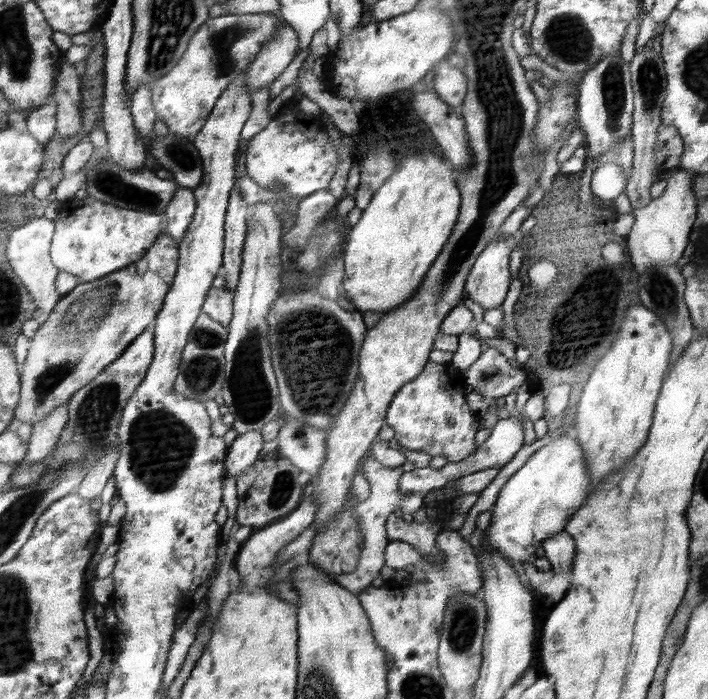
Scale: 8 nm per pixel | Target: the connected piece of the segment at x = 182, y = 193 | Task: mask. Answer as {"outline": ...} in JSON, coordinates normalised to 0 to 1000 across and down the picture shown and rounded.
{"outline":[[[258,266],[250,273],[246,286],[243,286],[233,303],[239,313],[234,332],[257,345],[267,333],[270,320],[275,316],[278,295],[280,288],[275,272]]]}

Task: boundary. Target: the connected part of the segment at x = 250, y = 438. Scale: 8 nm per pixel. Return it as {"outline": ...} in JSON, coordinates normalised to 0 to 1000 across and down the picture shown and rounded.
{"outline":[[[353,615],[336,621],[328,634],[326,647],[321,652],[321,671],[332,685],[343,677],[343,672],[350,672],[367,649],[373,634],[371,618],[373,615]]]}

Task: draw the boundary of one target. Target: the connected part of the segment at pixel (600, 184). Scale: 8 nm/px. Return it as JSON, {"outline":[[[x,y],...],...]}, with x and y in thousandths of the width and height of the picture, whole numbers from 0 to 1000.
{"outline":[[[857,232],[847,235],[838,245],[835,273],[850,288],[867,288],[873,283],[886,265],[886,255],[873,233]]]}

